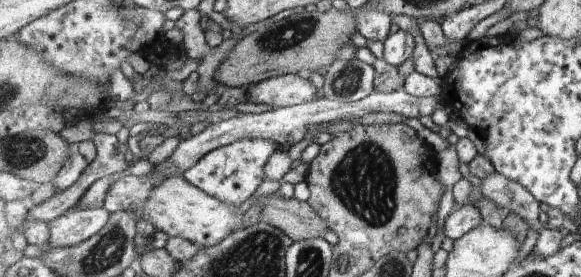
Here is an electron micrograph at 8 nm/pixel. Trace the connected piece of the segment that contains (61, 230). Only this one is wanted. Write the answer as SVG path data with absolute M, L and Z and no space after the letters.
M107 209L69 211L50 223L50 241L55 248L81 245L109 223L111 214Z

